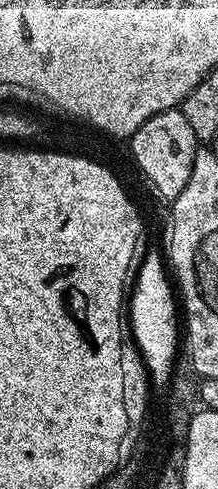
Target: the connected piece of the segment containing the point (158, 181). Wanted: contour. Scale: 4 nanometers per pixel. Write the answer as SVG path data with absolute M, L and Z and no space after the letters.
M183 110L163 111L150 121L141 125L130 136L132 143L132 159L136 167L152 182L152 187L165 201L171 201L186 189L186 181L190 181L190 169L194 169L194 157L198 150L198 140L194 129L190 129Z

